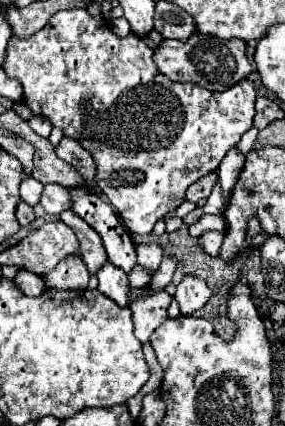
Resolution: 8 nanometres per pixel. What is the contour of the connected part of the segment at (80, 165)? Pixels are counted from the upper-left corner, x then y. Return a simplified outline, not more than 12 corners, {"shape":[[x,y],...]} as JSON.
{"shape":[[64,136],[56,146],[86,182],[96,176],[94,158],[74,138]]}

